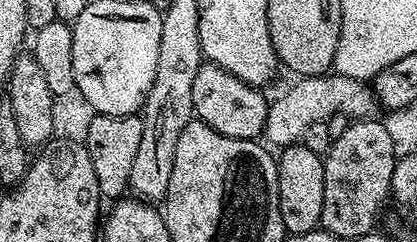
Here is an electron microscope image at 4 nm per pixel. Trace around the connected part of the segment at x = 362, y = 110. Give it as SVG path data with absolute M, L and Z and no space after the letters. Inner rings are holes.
M328 73L299 77L294 82L295 84L284 95L272 98L267 108L262 138L272 148L282 149L298 144L309 129L309 125L327 123L334 115L348 115L348 120L358 121L376 114L375 92L362 79L350 79L344 75Z

